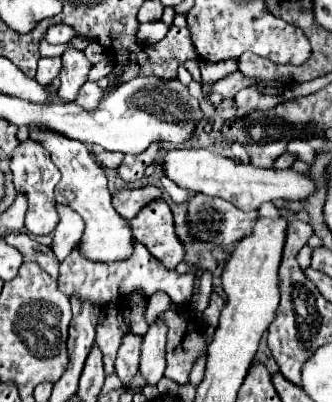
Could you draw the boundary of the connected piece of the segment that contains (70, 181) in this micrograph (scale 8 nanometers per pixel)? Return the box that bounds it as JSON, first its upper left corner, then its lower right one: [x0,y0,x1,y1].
[31,131,135,263]

